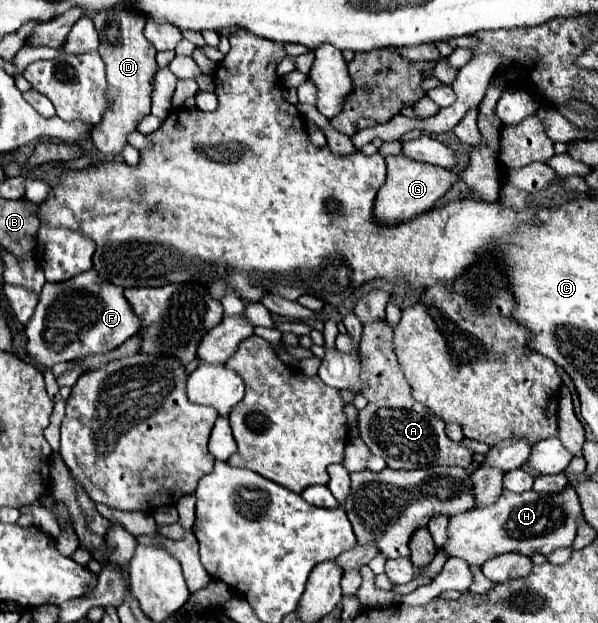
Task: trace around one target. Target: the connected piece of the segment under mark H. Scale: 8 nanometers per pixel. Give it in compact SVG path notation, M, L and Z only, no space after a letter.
M568 483L568 487L554 495L538 495L536 491L514 493L502 491L496 503L490 507L474 507L464 511L462 515L450 517L450 539L444 551L450 557L460 557L468 561L468 565L482 567L484 561L502 555L502 553L542 553L548 555L558 547L570 547L576 533L578 523L582 519L582 505L576 493L576 483Z

